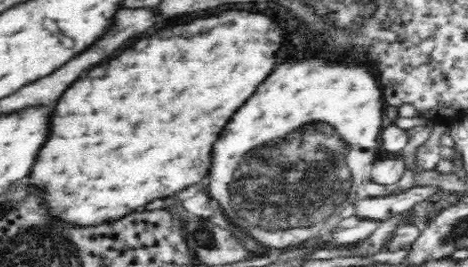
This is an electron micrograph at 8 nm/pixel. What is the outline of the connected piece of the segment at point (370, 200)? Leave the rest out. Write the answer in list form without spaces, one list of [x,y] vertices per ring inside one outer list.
[[[413,186],[406,191],[401,190],[391,195],[368,195],[367,198],[361,198],[353,204],[353,212],[357,218],[363,220],[377,222],[389,220],[405,210],[411,210],[415,204],[429,200],[437,190],[435,186]]]

